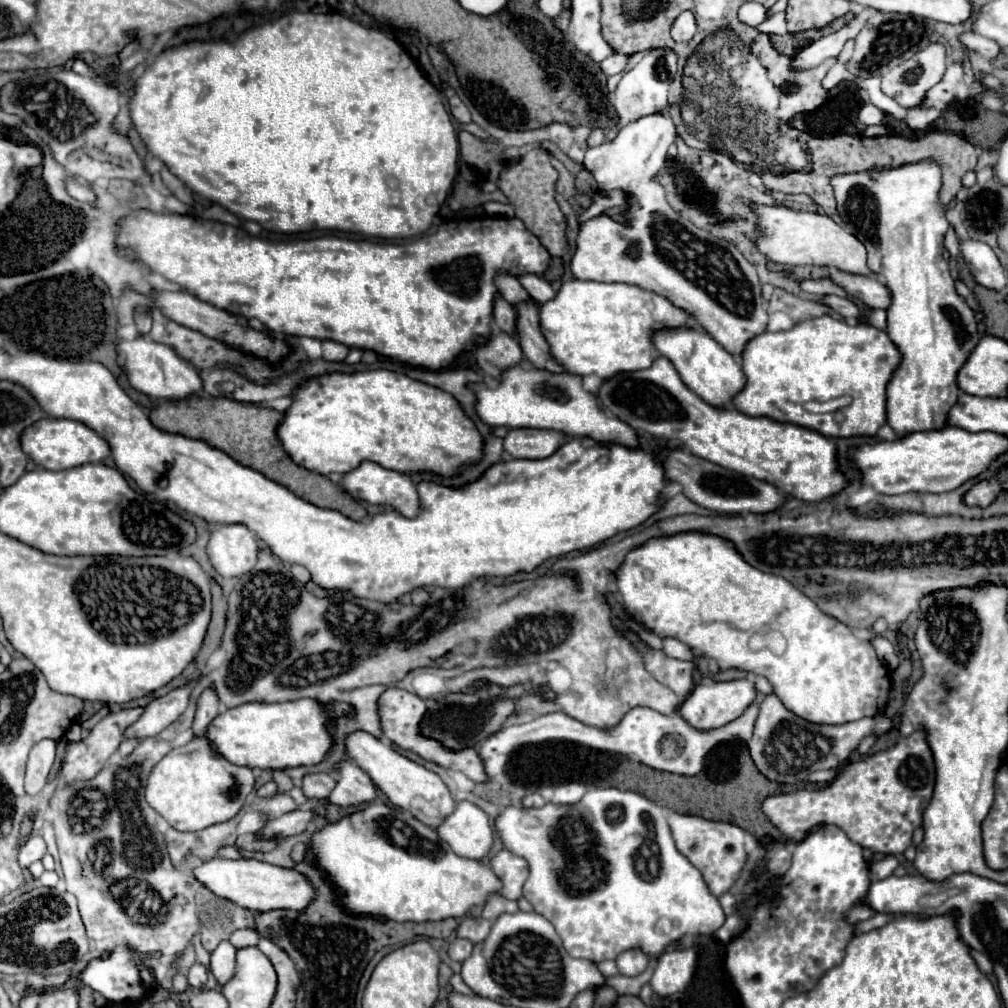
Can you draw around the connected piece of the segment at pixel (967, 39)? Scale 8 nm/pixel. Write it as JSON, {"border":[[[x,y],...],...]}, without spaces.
{"border":[[[964,32],[964,34],[958,36],[958,40],[960,40],[962,46],[966,46],[966,48],[972,50],[972,52],[978,52],[978,54],[984,56],[986,60],[990,60],[990,58],[994,58],[994,56],[998,54],[998,46],[996,46],[996,42],[984,38],[984,36],[980,36],[980,34]]]}

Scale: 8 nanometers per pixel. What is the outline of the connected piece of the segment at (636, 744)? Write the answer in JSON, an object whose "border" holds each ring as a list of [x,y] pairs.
{"border":[[[754,702],[734,722],[730,722],[722,728],[714,728],[714,730],[698,730],[698,728],[690,726],[680,714],[668,714],[666,716],[666,714],[660,714],[652,708],[636,706],[630,712],[626,712],[624,718],[616,726],[612,726],[612,728],[594,728],[594,726],[588,726],[584,722],[578,722],[576,718],[572,718],[564,712],[552,712],[552,714],[538,716],[530,722],[506,724],[506,728],[502,728],[502,732],[498,732],[498,736],[492,736],[490,740],[486,740],[484,746],[480,746],[478,756],[484,764],[484,772],[486,772],[488,780],[492,780],[494,776],[498,776],[504,770],[510,752],[516,750],[518,746],[540,744],[540,742],[546,742],[546,740],[566,740],[566,742],[590,746],[590,748],[604,750],[604,752],[626,754],[628,758],[640,760],[644,766],[650,766],[654,770],[666,770],[666,772],[674,772],[674,774],[694,776],[702,770],[702,758],[716,744],[728,742],[728,740],[748,742],[750,736],[752,736],[752,730],[754,730],[756,716],[758,716],[758,704]]]}

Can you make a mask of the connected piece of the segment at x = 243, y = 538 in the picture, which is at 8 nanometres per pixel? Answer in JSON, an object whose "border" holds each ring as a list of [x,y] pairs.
{"border":[[[242,524],[216,526],[210,534],[206,552],[210,564],[224,578],[242,576],[254,568],[260,544]]]}

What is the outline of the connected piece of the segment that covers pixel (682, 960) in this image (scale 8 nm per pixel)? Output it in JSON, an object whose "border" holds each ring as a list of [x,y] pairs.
{"border":[[[694,948],[662,954],[650,980],[652,992],[658,994],[660,998],[668,998],[676,992],[686,990],[686,986],[694,976],[694,966],[696,966]]]}

